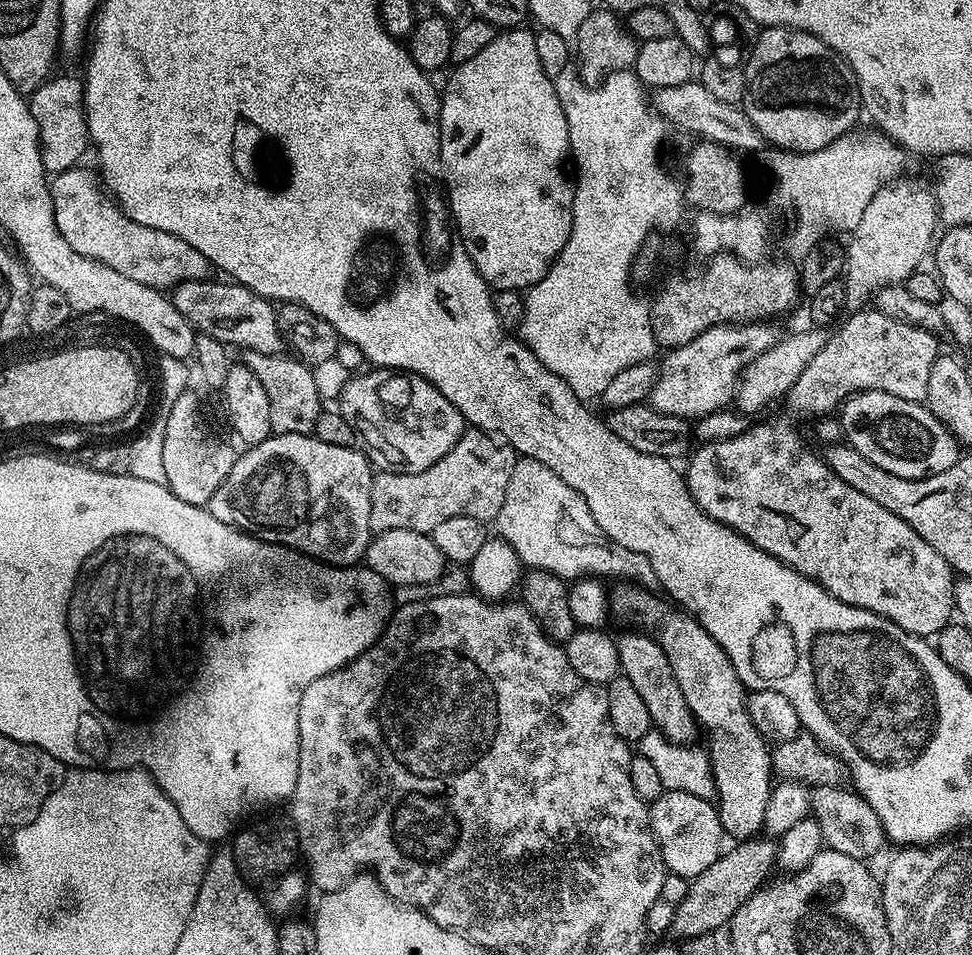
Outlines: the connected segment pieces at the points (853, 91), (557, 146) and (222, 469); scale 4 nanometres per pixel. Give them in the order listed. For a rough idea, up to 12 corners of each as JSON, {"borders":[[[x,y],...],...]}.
{"borders":[[[765,27],[744,113],[773,149],[813,152],[862,116],[851,68]],[[536,32],[451,69],[442,184],[476,272],[570,238],[568,123]],[[178,395],[166,419],[168,489],[205,507],[237,449],[204,421],[200,396]]]}

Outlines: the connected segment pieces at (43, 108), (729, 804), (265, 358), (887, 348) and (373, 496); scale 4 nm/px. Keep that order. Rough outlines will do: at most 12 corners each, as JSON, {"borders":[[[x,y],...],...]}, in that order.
{"borders":[[[48,77],[29,95],[40,157],[55,174],[90,144],[83,79]],[[620,582],[610,608],[662,646],[733,841],[763,829],[769,741],[726,650],[687,612]],[[243,353],[270,400],[277,436],[311,436],[314,372],[292,354]],[[853,311],[790,401],[824,418],[857,392],[926,401],[937,333]],[[469,427],[434,466],[377,471],[373,533],[495,521],[518,454]]]}

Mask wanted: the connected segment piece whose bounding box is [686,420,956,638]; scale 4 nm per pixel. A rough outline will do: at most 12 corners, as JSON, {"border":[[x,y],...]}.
{"border":[[784,420],[701,443],[710,518],[915,636],[952,567]]}

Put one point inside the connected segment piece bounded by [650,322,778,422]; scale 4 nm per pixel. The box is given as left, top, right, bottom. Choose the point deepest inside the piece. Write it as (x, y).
(699, 379)

